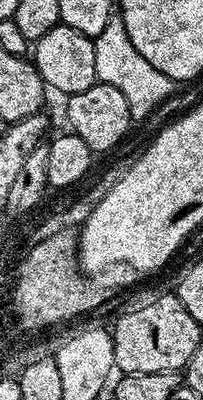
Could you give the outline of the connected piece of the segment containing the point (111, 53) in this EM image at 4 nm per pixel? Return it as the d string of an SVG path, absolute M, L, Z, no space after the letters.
M119 17L111 19L94 41L94 69L99 82L114 85L114 89L119 89L126 97L133 120L146 118L155 107L162 106L172 95L174 80L166 77L166 73L154 69L154 65L150 65L150 61L146 61L146 57L134 49L124 28L124 20Z

